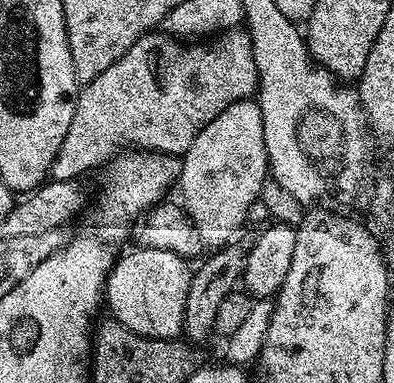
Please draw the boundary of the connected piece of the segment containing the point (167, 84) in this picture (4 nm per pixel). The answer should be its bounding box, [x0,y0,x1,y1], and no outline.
[50,29,259,182]

